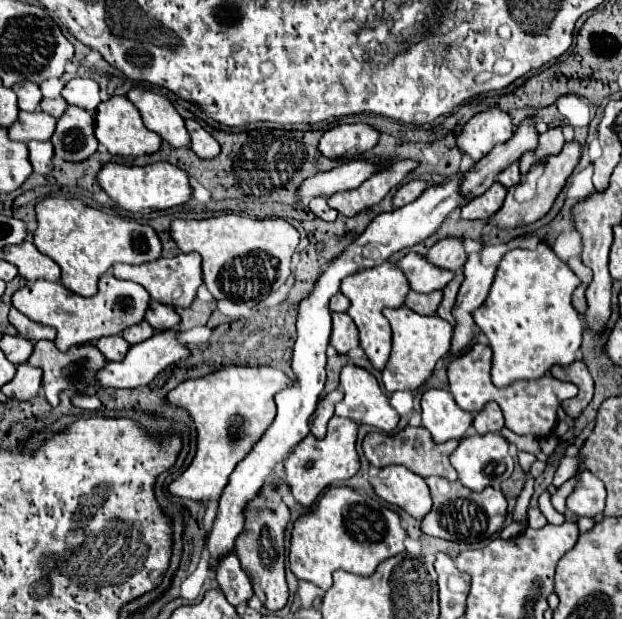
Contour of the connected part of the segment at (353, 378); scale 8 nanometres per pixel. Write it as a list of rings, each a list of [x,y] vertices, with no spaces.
[[[345,365],[343,371],[341,371],[341,385],[339,387],[345,391],[345,397],[343,397],[343,401],[339,405],[335,405],[335,415],[349,417],[359,425],[377,427],[377,429],[381,429],[385,433],[389,433],[389,431],[393,431],[397,427],[399,413],[391,407],[387,395],[381,391],[377,379],[369,371],[361,369],[357,365]]]

